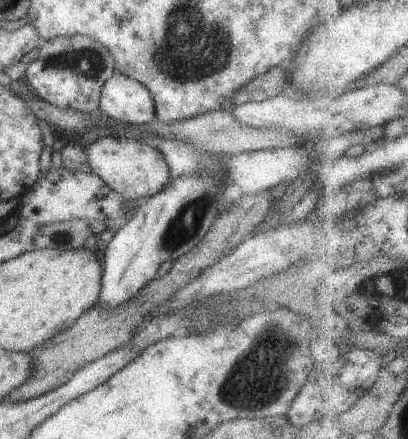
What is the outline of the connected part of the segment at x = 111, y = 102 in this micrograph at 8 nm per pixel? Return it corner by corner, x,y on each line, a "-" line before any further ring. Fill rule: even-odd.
117,70
103,83
98,108
106,117
130,125
151,124
156,119
149,91

